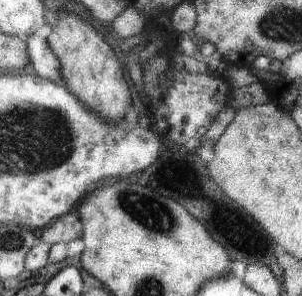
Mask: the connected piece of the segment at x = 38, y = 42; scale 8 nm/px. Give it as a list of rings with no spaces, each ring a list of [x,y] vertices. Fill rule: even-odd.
[[[36,32],[26,42],[29,45],[31,63],[37,75],[65,86],[66,81],[62,79],[61,60],[54,53],[46,32]]]

